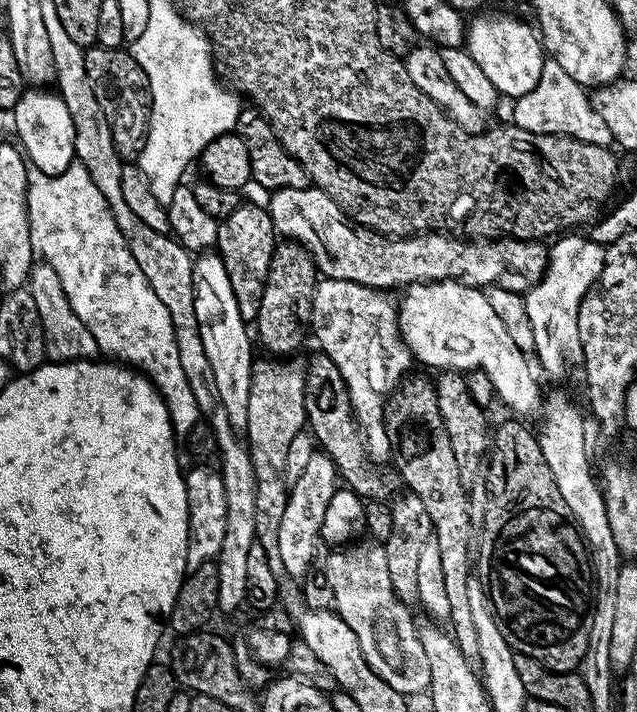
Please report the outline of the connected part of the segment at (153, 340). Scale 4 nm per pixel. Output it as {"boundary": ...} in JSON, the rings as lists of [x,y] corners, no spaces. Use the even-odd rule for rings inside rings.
{"boundary":[[[73,162],[59,176],[47,176],[39,167],[29,167],[28,216],[35,255],[54,268],[74,314],[86,322],[86,330],[94,334],[101,353],[143,372],[168,403],[173,432],[177,437],[188,437],[202,417],[178,359],[174,322],[154,294],[154,286],[146,282],[142,266],[134,262],[114,214],[102,198],[102,190],[94,186],[94,178],[86,174],[86,166]]]}

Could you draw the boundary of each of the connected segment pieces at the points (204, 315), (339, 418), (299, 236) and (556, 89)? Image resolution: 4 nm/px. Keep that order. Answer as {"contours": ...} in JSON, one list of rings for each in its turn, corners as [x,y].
{"contours":[[[[209,250],[193,259],[192,285],[194,314],[198,314],[198,330],[202,334],[206,358],[210,358],[210,370],[214,370],[214,386],[218,386],[218,398],[222,406],[226,406],[226,418],[230,418],[230,426],[237,430],[247,429],[246,410],[250,410],[254,340],[249,325],[242,314],[238,314],[238,302],[234,299],[230,277],[226,274],[226,266],[219,254]]],[[[313,351],[304,370],[304,405],[306,406],[307,431],[312,439],[322,449],[323,453],[332,460],[339,479],[344,480],[349,489],[365,501],[387,501],[388,495],[398,488],[398,476],[395,471],[383,472],[383,467],[377,466],[366,455],[364,438],[356,423],[356,416],[352,412],[352,403],[346,390],[346,382],[342,378],[342,370],[334,366],[334,358],[330,358],[322,351]]],[[[315,186],[307,188],[278,188],[271,193],[272,201],[266,204],[272,224],[284,240],[294,240],[301,244],[316,263],[317,273],[332,282],[347,282],[353,286],[363,286],[368,290],[392,290],[410,284],[434,284],[437,280],[456,280],[470,288],[487,290],[493,286],[502,290],[529,292],[544,276],[548,266],[549,249],[535,240],[482,240],[461,238],[456,234],[425,232],[423,234],[404,234],[401,240],[387,240],[368,228],[355,228],[347,220],[345,209],[334,203],[322,189]]],[[[545,59],[542,78],[538,78],[538,86],[534,86],[530,94],[515,97],[514,104],[516,104],[514,123],[522,130],[551,136],[569,136],[591,144],[608,146],[613,143],[610,126],[606,126],[606,122],[602,122],[598,112],[594,110],[585,85],[570,78],[570,74],[566,74],[566,70],[562,70],[562,66],[558,66],[554,59]]]]}

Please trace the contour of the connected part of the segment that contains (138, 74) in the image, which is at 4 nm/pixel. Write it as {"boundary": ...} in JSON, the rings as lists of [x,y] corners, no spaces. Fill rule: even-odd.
{"boundary":[[[123,47],[85,48],[84,61],[86,62],[86,78],[90,78],[94,86],[94,98],[98,98],[98,106],[102,106],[102,114],[106,114],[106,122],[114,138],[114,150],[118,150],[121,160],[125,162],[139,161],[142,150],[146,146],[150,115],[148,79],[142,66],[138,66],[131,51]]]}

